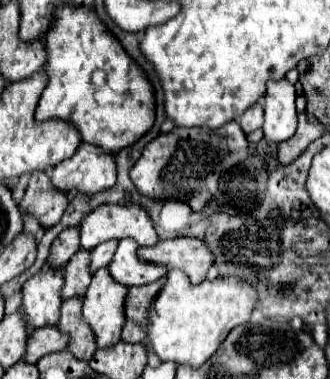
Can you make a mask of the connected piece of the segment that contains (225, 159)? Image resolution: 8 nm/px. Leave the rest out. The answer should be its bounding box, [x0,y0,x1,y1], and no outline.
[130,122,248,212]

